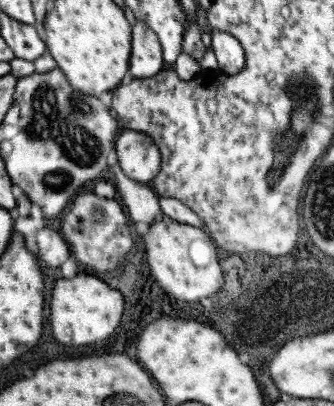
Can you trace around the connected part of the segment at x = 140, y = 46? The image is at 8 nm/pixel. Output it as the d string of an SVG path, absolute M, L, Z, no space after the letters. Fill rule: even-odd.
M141 20L131 27L131 57L129 73L135 79L145 79L163 70L161 46L156 33Z

